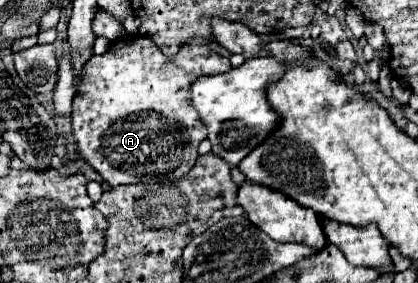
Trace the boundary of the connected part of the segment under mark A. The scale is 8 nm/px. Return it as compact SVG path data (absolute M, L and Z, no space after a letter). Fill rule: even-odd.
M127 35L119 39L105 55L93 55L85 65L79 93L73 101L73 137L83 159L111 185L157 183L167 179L181 179L191 171L199 157L199 143L207 139L207 127L191 105L189 87L203 75L227 73L229 59L215 53L207 45L187 45L175 57L167 57L149 37Z

